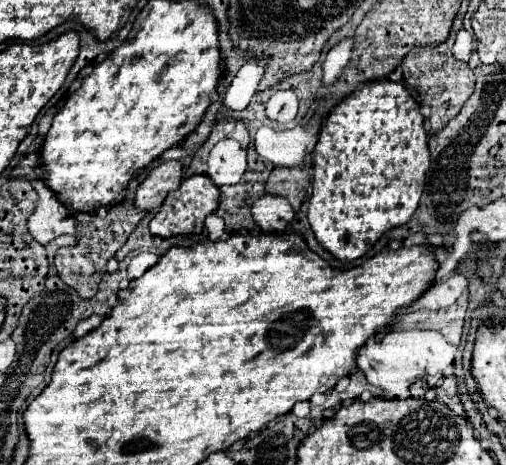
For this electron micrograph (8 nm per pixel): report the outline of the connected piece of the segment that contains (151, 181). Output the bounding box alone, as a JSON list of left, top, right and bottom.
[134,161,182,211]

